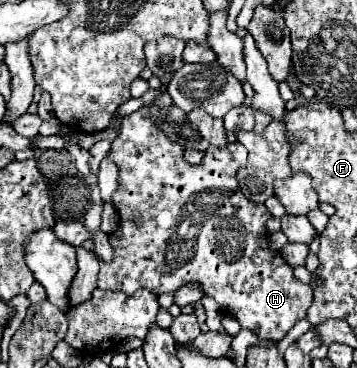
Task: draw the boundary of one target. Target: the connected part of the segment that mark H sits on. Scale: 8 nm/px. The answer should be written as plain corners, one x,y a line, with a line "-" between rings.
163,93
153,105
143,107
143,109
135,111
133,115
123,117
119,139
111,145
111,151
107,153
107,157
109,157
111,161
115,161
117,167
119,167
119,191
113,193
113,207
115,207
115,211
117,211
117,215
119,215
119,227
109,235
109,241
111,241
111,247
113,247
113,261
111,261
111,263
105,263
105,261
99,259
101,271
99,271
99,275
97,275
97,287
99,287
99,289
107,289
107,291
119,291
119,289
121,289
121,291
127,293
127,295
133,295
133,291
135,291
137,287
143,287
143,289
151,289
151,293
155,293
155,295
163,295
163,293
175,293
181,285
185,285
185,283
195,283
195,281
197,281
197,283
201,285
201,289
205,291
205,295
209,295
209,297
213,297
213,299
217,301
221,313
233,315
233,317
239,321
239,325
241,325
243,329
253,331
253,333
255,333
257,337
261,337
261,339
281,341
281,339
289,333
289,329
291,329
299,319
305,317
309,305
313,303
313,289
311,289
309,285
305,285
305,283
301,283
301,281
295,279
293,269
285,263
280,252
271,251
271,249
269,249
269,245
267,245
267,231
265,231
265,221
269,219
269,213
267,213
265,205
255,205
255,203
247,201
247,197
245,197
245,195
239,191
239,187
237,187
235,173
237,173
237,169
239,169
241,165
247,163
247,149
245,149
241,143
227,143
223,149
219,149
219,147
207,149
207,151
205,151
205,157
203,157
203,161
201,161
201,165
189,165
189,163
183,159
183,147
177,145
177,143
173,143
173,141
169,141
169,137
167,137
163,131
159,131
159,129
155,127
155,119
157,119
157,117
151,117
151,115
157,115
157,111
153,111
153,109
169,107
171,103
173,103
173,101
171,101
169,93

